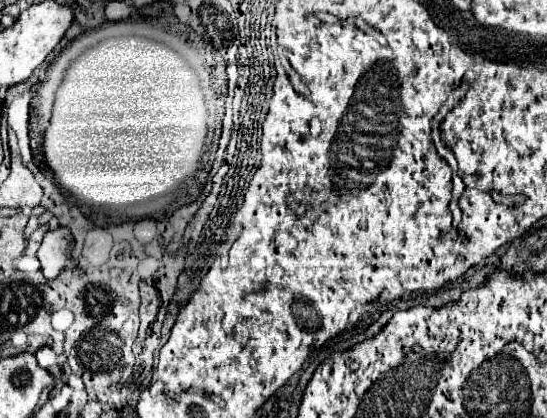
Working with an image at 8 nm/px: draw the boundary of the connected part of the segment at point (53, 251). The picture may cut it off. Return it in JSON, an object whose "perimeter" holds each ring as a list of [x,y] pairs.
{"perimeter":[[[57,227],[43,235],[37,257],[41,261],[41,271],[47,279],[55,279],[69,261],[73,235],[67,227]]]}

